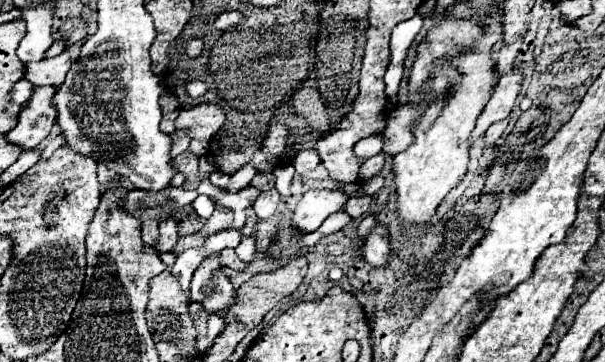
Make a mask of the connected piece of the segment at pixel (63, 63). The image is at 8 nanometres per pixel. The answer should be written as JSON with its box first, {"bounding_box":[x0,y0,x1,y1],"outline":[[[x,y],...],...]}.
{"bounding_box":[26,54,70,86],"outline":[[[60,54],[50,60],[40,60],[40,62],[28,62],[26,64],[26,76],[32,84],[52,84],[60,86],[66,78],[66,72],[70,70],[70,56]]]}

